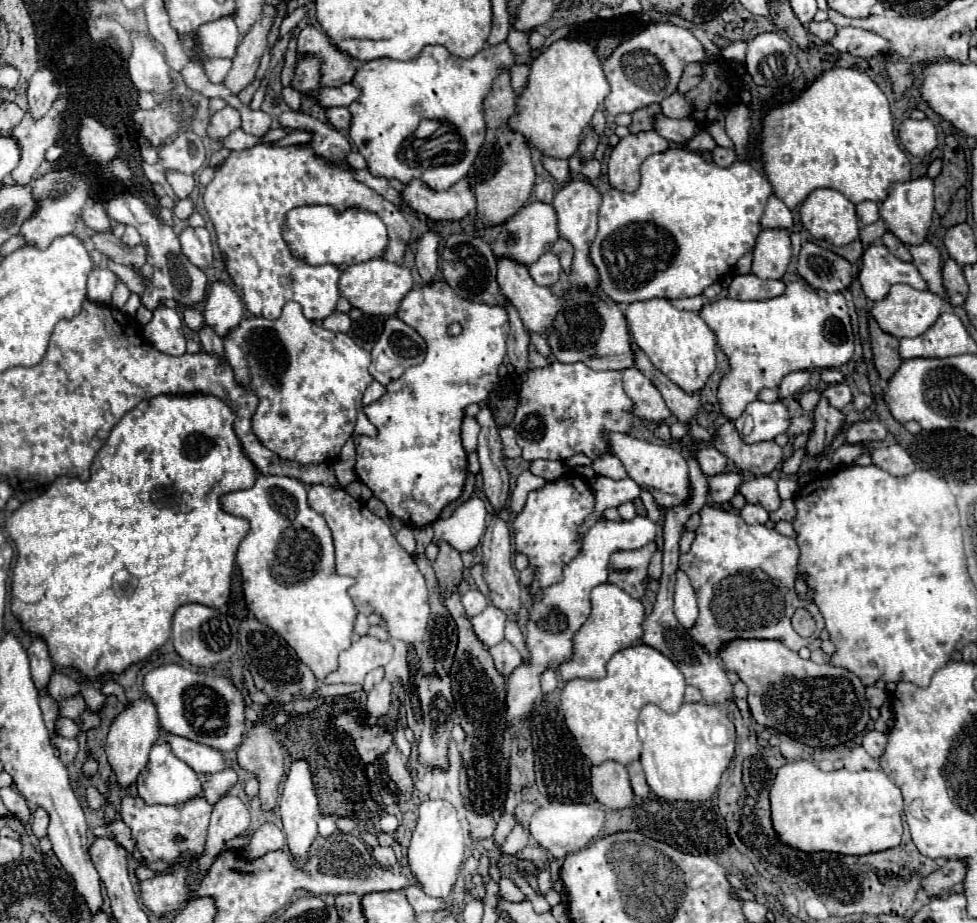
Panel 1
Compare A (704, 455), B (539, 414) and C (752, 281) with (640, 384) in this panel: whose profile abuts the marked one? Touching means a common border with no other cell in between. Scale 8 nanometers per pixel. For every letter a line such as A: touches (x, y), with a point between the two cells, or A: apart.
A: apart
B: touches (626, 394)
C: apart

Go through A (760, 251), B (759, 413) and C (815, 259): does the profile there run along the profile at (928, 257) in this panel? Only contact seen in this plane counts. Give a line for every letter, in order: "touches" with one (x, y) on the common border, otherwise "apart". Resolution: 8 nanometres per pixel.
A: apart
B: apart
C: apart

